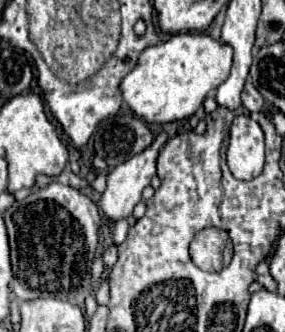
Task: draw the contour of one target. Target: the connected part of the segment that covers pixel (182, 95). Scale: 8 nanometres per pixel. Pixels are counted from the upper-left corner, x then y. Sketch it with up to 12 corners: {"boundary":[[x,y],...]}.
{"boundary":[[207,32],[147,48],[123,78],[145,122],[195,114],[233,48]]}

